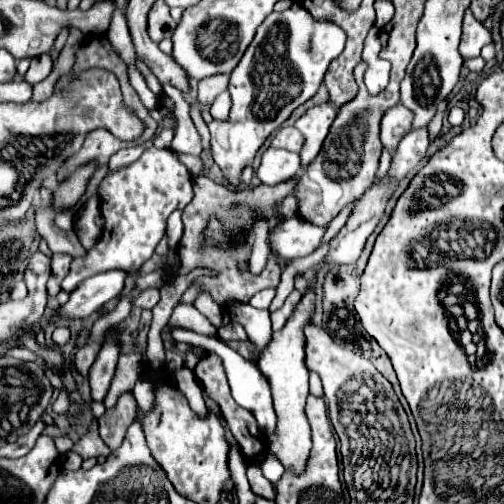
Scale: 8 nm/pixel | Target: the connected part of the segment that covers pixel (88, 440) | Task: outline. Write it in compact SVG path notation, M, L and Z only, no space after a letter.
M92 424L88 428L88 432L84 436L80 436L80 440L74 444L72 448L74 452L78 452L82 458L90 458L90 456L98 456L98 458L106 458L110 454L108 446L102 442L102 438L98 436L98 426Z

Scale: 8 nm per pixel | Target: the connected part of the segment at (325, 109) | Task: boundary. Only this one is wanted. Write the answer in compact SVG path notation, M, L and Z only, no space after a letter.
M324 102L324 104L308 108L304 112L304 116L296 120L294 126L306 138L306 144L304 144L302 152L300 152L300 156L302 156L302 170L316 158L316 154L318 154L318 150L320 150L320 146L322 146L328 130L330 130L336 114L338 114L338 108L332 106L330 102Z

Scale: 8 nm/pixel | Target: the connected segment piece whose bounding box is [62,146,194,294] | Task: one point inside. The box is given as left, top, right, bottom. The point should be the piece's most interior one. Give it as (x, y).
(136, 202)

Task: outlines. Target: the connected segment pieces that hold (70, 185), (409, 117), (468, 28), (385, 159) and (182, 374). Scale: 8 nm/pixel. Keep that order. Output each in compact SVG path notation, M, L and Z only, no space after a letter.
M94 164L82 166L66 182L56 186L56 190L54 190L54 206L56 206L56 210L62 210L64 206L72 206L72 204L82 200L82 194L86 192L86 182L94 174L94 170L96 170Z
M401 103L392 106L390 110L386 110L382 120L380 120L380 142L382 142L382 146L386 146L390 152L394 152L398 142L404 138L404 134L411 130L413 117L413 112L406 110Z
M466 10L464 16L464 30L462 30L462 40L460 40L460 54L464 58L476 58L480 56L482 46L490 44L492 36L490 32L482 26L482 22L478 22L470 10Z
M383 149L374 184L378 184L378 182L380 182L382 178L384 178L384 176L386 175L386 172L388 172L390 168L391 160L392 160L391 154L388 152L388 150Z
M182 368L173 375L176 387L186 396L190 407L198 416L205 418L207 407L203 398L203 390L193 371Z

